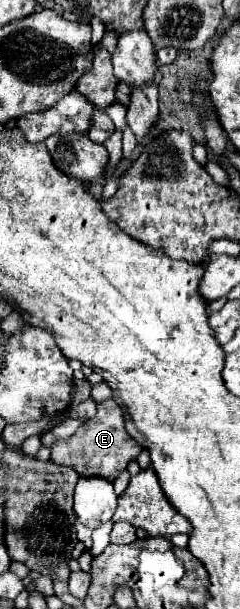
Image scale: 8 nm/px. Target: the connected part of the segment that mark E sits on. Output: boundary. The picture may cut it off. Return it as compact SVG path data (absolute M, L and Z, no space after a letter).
M101 401L97 403L103 411L97 411L97 415L89 421L85 421L69 439L65 441L57 441L51 447L51 461L57 465L69 465L73 469L79 467L79 475L81 477L101 477L101 479L109 479L115 481L115 477L127 469L127 465L131 461L137 459L137 455L141 453L141 447L137 441L133 441L125 427L123 427L123 409L113 401Z

